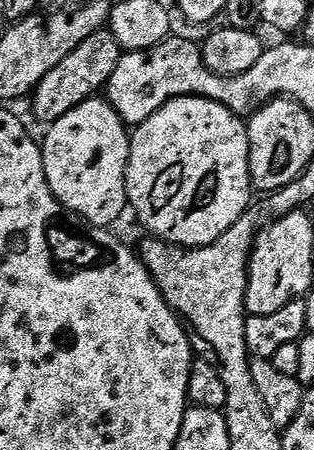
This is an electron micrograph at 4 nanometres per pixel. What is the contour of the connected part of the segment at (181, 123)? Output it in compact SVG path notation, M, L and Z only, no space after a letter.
M174 98L169 104L165 104L149 120L145 120L140 126L134 127L131 134L131 151L127 161L127 201L130 209L135 209L141 225L147 229L148 235L162 238L173 246L208 246L217 241L222 234L229 232L237 220L241 220L243 213L252 205L253 187L251 184L251 169L249 168L249 136L247 135L247 122L237 117L229 108L225 108L216 102L210 102L204 98Z

